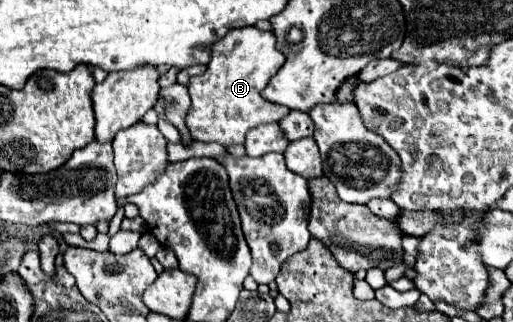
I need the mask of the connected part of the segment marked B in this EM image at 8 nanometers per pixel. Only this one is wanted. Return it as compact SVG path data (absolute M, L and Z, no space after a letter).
M255 26L229 30L229 34L213 46L213 58L207 66L207 72L193 76L189 82L191 108L187 112L185 124L191 138L233 146L243 144L245 134L251 128L271 120L281 120L289 108L267 102L261 98L261 90L283 66L283 62L285 56L275 48L275 36L271 32L261 32Z

